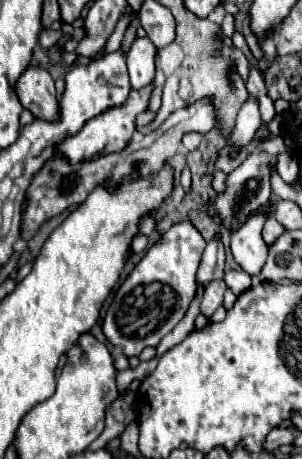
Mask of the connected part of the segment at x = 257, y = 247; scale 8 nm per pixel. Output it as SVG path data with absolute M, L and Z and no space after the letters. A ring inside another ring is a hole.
M258 213L240 231L236 231L236 235L232 235L232 241L230 241L234 261L248 275L260 275L268 257L268 245L260 235L266 217L268 213Z

